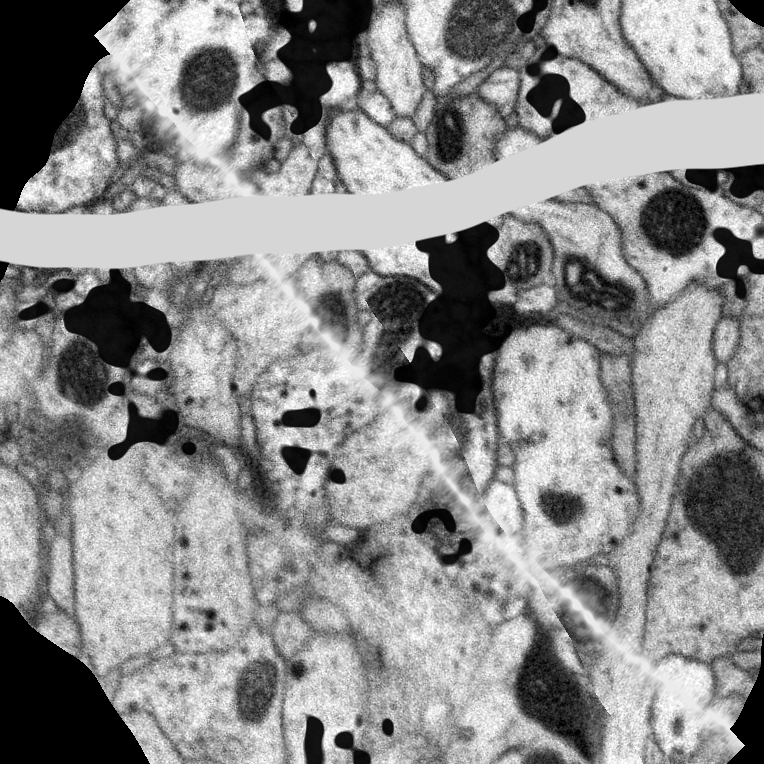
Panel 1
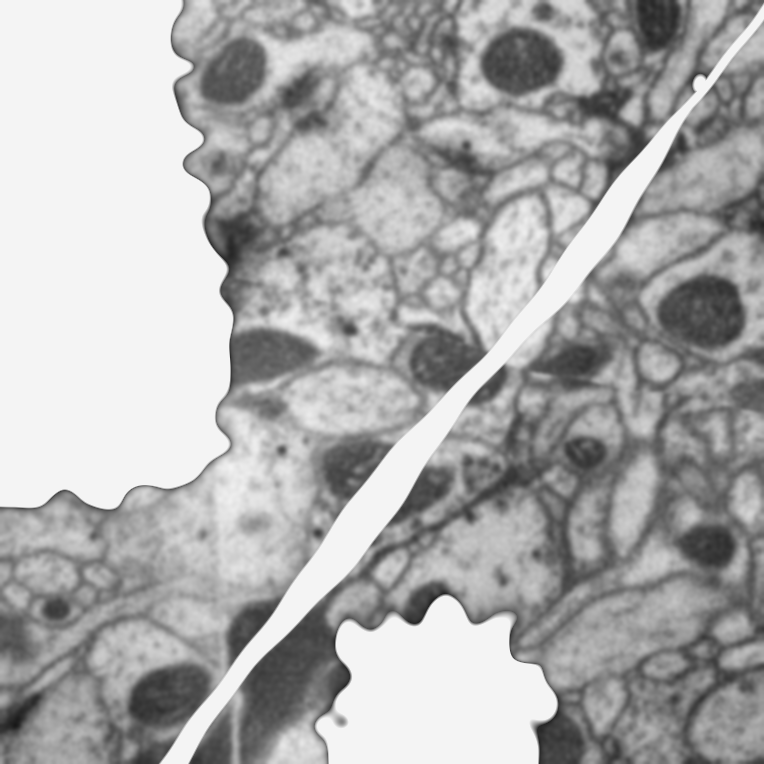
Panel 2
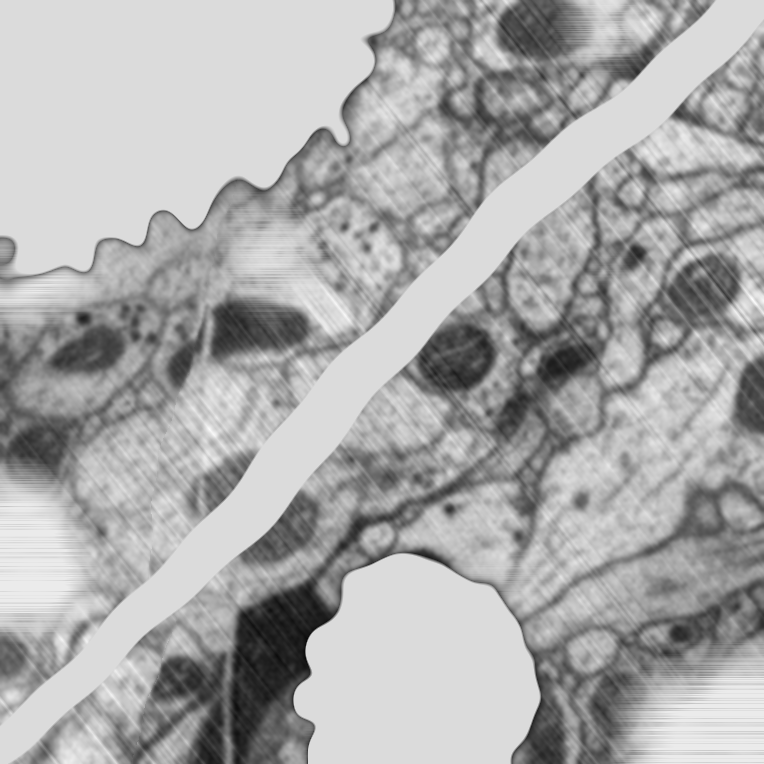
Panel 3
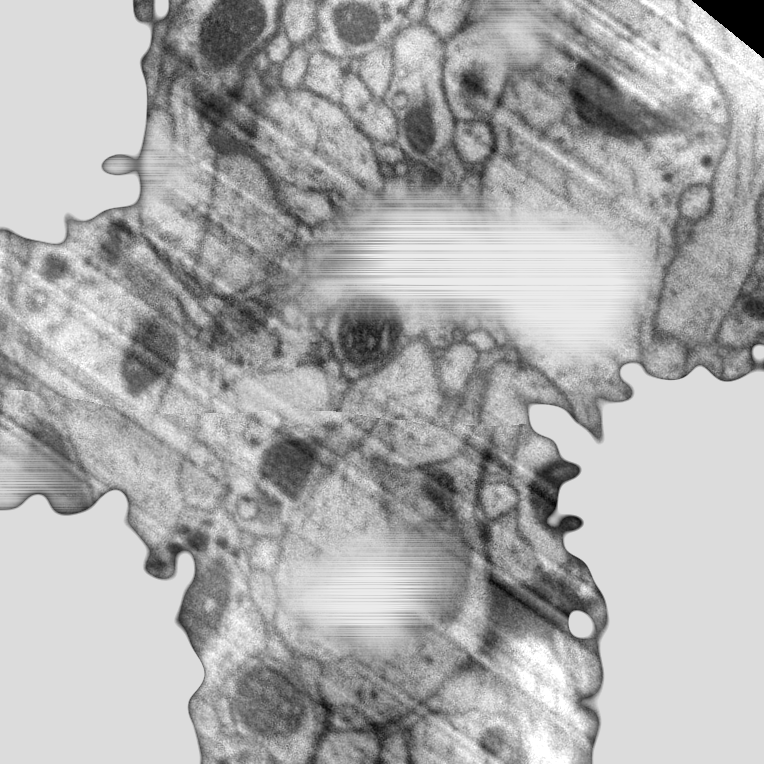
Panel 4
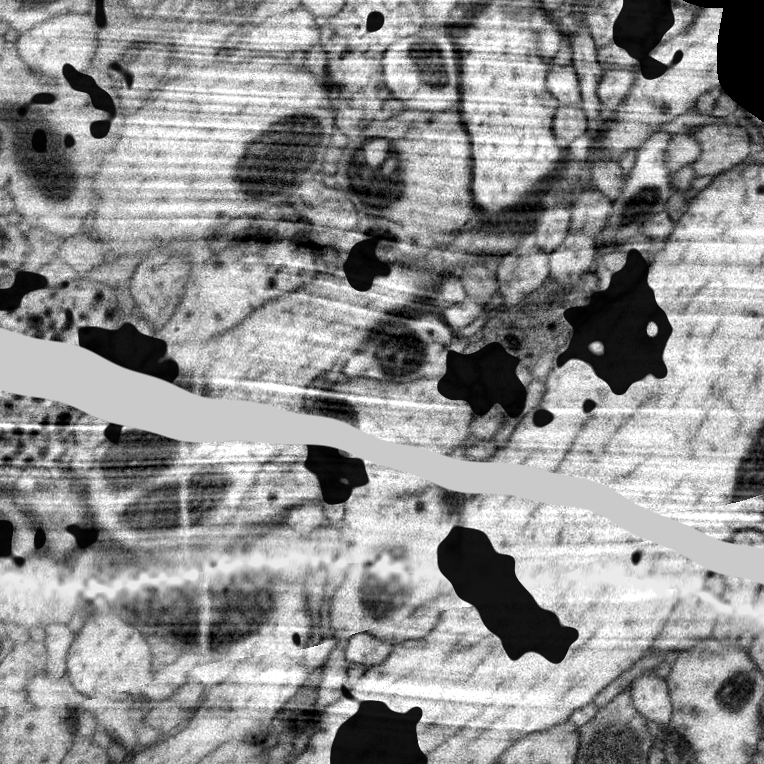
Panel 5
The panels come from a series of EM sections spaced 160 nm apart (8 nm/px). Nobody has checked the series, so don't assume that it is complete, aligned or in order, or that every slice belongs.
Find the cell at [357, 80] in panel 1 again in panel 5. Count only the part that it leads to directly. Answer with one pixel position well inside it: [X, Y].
[574, 257]

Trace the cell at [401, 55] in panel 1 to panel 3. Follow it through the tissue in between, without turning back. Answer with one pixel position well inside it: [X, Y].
[742, 207]

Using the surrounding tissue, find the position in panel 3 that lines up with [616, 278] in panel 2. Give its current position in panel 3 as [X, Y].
[633, 267]

